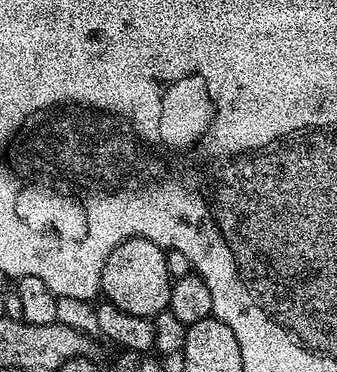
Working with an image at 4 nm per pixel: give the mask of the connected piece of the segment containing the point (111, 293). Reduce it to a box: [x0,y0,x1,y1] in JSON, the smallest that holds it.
[100,236,173,318]

